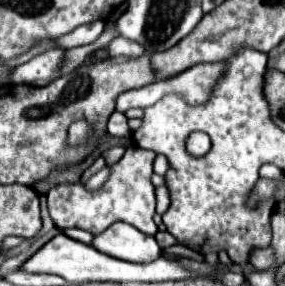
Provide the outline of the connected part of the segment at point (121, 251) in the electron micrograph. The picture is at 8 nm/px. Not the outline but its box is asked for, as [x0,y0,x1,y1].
[91,222,161,264]

